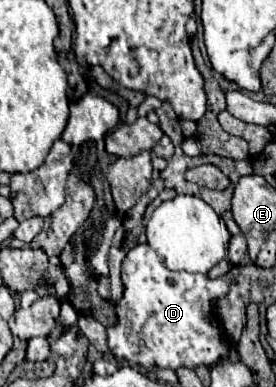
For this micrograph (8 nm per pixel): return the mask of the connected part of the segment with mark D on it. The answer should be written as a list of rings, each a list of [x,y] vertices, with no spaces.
[[[139,244],[127,252],[121,278],[125,292],[115,306],[117,324],[107,330],[109,350],[119,360],[143,368],[157,364],[171,370],[181,366],[193,370],[197,366],[213,366],[229,352],[229,344],[221,338],[223,328],[211,304],[215,298],[227,294],[229,280],[225,276],[209,280],[205,274],[173,272],[165,268],[149,244]]]

